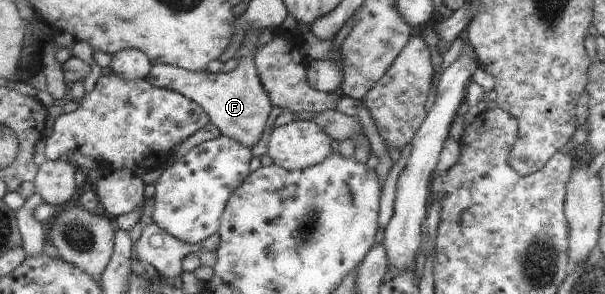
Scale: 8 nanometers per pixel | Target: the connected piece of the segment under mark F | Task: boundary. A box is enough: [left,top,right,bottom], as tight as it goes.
[145,33,273,149]

